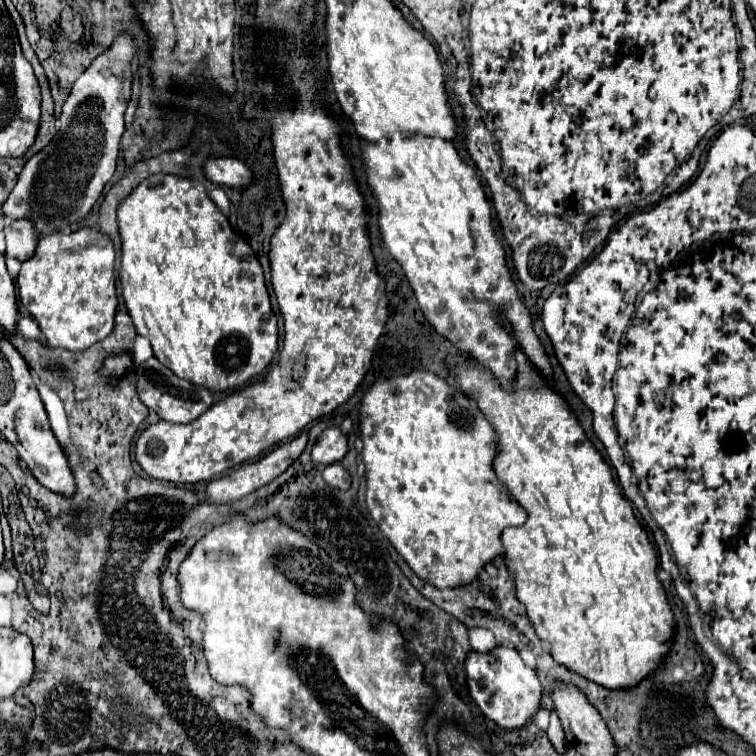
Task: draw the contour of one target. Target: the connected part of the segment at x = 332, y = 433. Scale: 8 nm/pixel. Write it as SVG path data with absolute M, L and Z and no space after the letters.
M329 427L325 429L317 443L313 445L311 457L317 465L331 465L331 463L339 463L347 453L347 437L337 429L337 427Z

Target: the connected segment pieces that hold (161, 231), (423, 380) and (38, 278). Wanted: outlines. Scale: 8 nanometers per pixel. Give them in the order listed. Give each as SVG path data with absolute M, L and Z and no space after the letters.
M157 173L145 181L141 181L129 197L125 197L119 207L117 207L117 223L119 223L119 235L121 235L121 269L119 269L119 281L123 287L123 299L127 305L129 315L133 317L135 331L151 341L155 357L169 367L177 377L191 381L197 387L205 387L215 393L225 393L225 391L235 391L243 387L253 375L263 373L269 363L273 361L277 349L279 349L279 327L277 327L277 315L271 307L271 297L265 287L265 275L259 259L255 257L253 249L249 247L247 241L241 241L241 237L233 231L229 225L229 219L219 211L219 207L209 199L205 191L199 191L191 185L189 179L177 177L177 175L167 175L167 173Z
M413 371L409 375L395 375L395 377L377 377L365 391L359 403L359 431L361 431L361 459L365 465L365 479L367 479L367 511L379 525L381 533L391 541L391 545L397 549L397 553L409 563L409 567L431 585L443 589L443 587L459 587L465 583L471 583L479 569L493 561L493 557L503 555L501 545L501 531L509 525L519 525L519 519L527 519L527 513L523 507L505 491L507 487L497 479L493 467L485 469L485 465L491 465L495 451L497 451L497 435L491 427L491 423L483 417L483 413L477 409L473 401L469 401L457 387L449 385L443 377L429 373L429 371Z
M83 227L71 235L55 233L39 239L35 255L21 265L19 301L35 317L49 347L85 351L113 329L117 311L115 249L107 235Z

